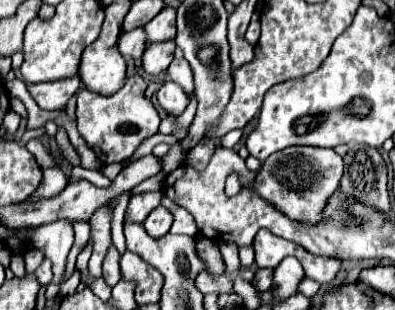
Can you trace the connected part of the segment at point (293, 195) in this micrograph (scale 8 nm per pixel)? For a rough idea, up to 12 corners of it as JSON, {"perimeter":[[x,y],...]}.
{"perimeter":[[288,147],[250,185],[292,221],[318,225],[340,187],[334,149]]}

